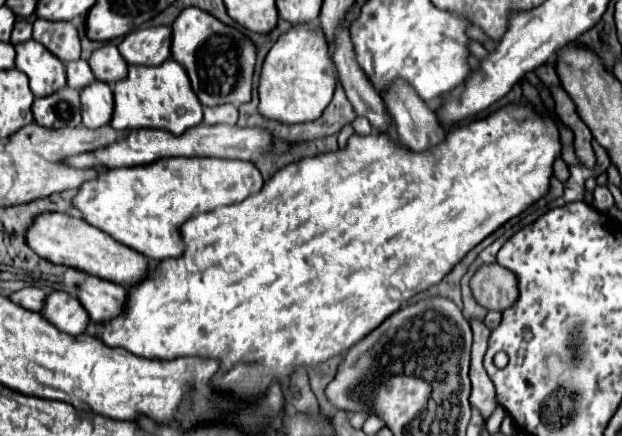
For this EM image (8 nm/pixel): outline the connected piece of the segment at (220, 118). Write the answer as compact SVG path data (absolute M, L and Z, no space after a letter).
M225 104L225 106L215 106L215 108L203 108L203 122L233 126L237 122L237 106Z

